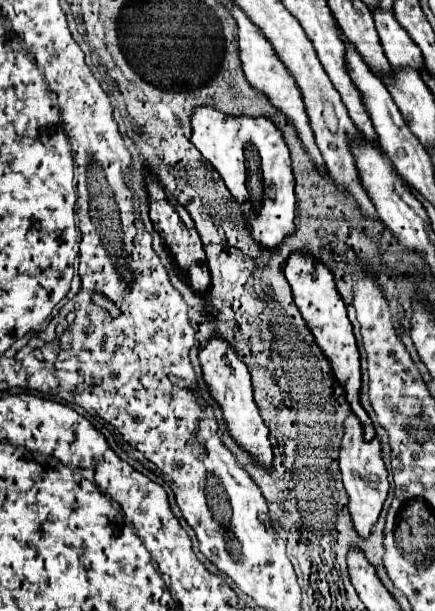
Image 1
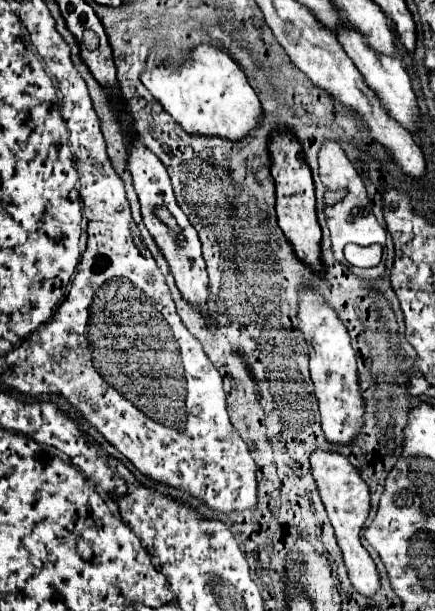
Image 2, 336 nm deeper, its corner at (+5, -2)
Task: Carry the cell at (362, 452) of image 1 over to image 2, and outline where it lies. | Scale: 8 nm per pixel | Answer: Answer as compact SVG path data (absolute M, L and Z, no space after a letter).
M310 289L300 295L300 311L298 311L300 327L310 351L310 375L316 387L316 399L320 405L322 431L328 443L336 445L354 445L354 439L360 435L364 427L366 401L360 393L358 369L356 369L356 353L350 347L350 337L336 311L332 311L324 299Z

